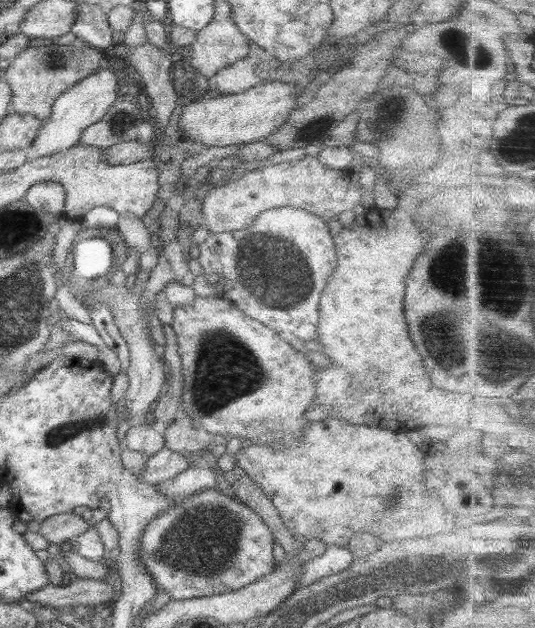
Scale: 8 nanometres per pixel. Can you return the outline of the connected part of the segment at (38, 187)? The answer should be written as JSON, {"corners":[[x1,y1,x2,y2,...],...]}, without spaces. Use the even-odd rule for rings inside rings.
{"corners":[[45,180,29,187,24,199,29,206,60,217,65,204,65,190,59,182]]}

